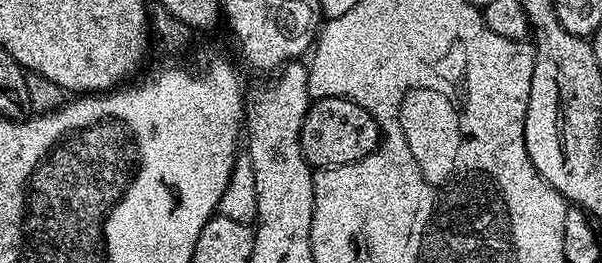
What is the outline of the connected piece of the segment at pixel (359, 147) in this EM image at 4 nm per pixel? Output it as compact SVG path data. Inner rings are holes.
M326 96L312 100L307 109L299 135L303 157L315 170L330 170L358 165L359 161L374 152L381 143L381 133L373 114L365 106L357 106L349 98Z

